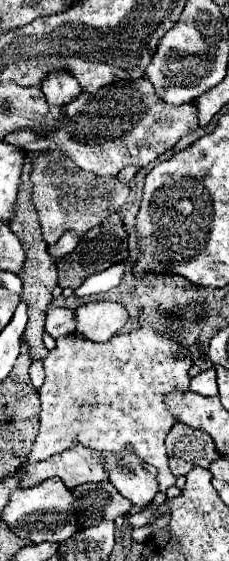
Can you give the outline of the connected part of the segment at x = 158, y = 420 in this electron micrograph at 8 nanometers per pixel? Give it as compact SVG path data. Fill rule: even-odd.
M149 318L135 326L135 330L115 334L103 344L61 336L57 338L57 348L49 352L43 364L45 382L39 390L41 426L25 464L47 460L75 444L113 456L131 448L143 462L157 468L159 490L165 492L175 484L175 476L167 466L165 436L177 418L171 418L163 400L173 392L189 392L187 384L193 360L187 352L187 338L171 338L167 324Z

